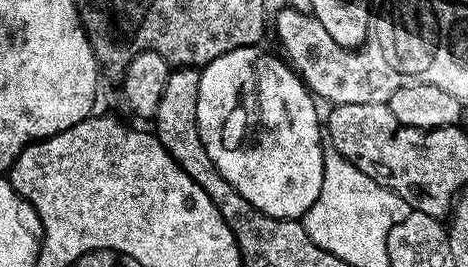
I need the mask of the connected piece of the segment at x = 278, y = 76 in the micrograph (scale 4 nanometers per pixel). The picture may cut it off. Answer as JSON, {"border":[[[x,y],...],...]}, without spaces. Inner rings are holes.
{"border":[[[260,45],[250,47],[238,47],[238,51],[226,51],[226,55],[218,55],[210,64],[200,69],[200,86],[198,87],[198,111],[196,112],[196,126],[200,132],[202,143],[206,147],[206,155],[214,159],[214,167],[231,185],[258,211],[262,211],[271,217],[295,221],[303,218],[310,207],[314,207],[314,199],[318,199],[318,191],[322,191],[322,167],[324,166],[325,142],[322,140],[322,113],[316,110],[318,101],[313,94],[308,92],[307,85],[300,80],[300,77],[293,71],[292,66],[284,60],[283,56],[267,53]]]}

